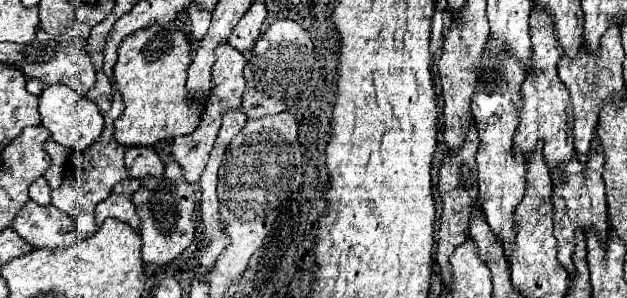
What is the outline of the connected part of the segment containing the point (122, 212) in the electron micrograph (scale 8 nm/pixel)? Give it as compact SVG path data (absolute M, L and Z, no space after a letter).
M112 193L102 203L96 205L96 223L104 223L104 219L108 219L108 217L130 223L130 227L140 231L140 221L138 221L138 215L136 215L136 207L134 207L132 199L126 197L126 195Z

